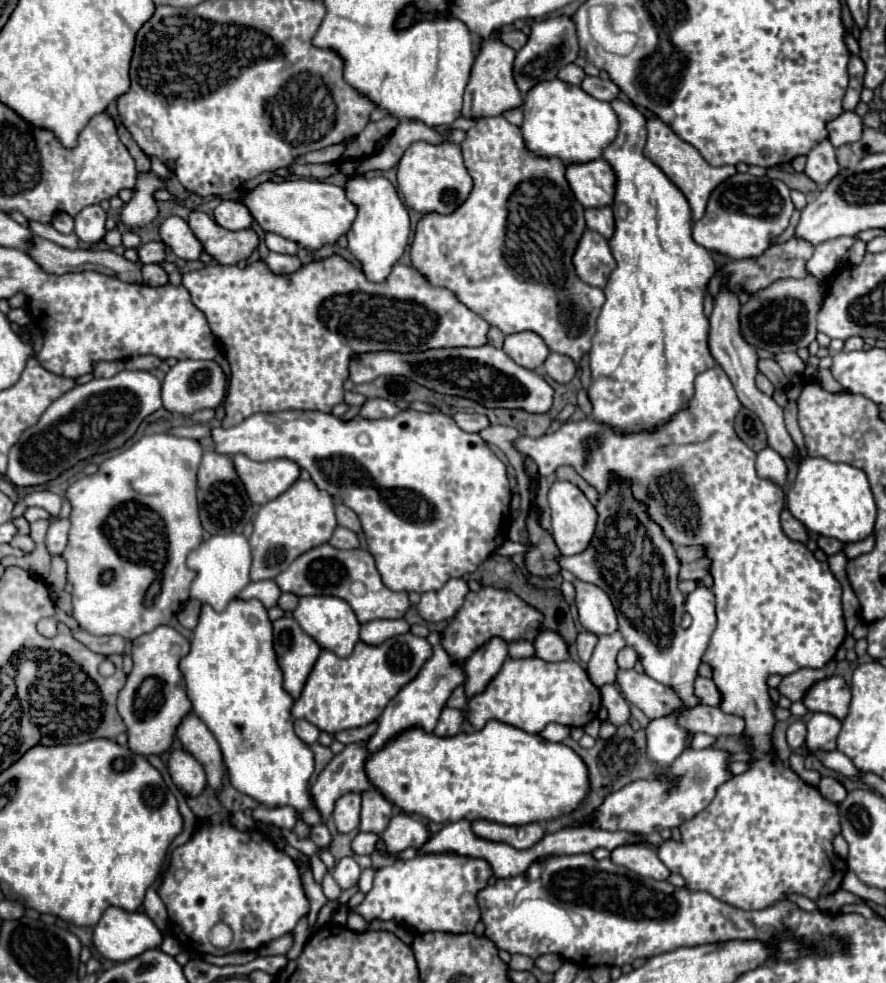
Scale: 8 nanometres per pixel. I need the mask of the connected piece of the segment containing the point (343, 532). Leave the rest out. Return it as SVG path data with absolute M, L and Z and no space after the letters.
M336 527L328 543L334 545L336 549L356 549L360 545L356 533L350 531L350 529L346 529L346 527Z

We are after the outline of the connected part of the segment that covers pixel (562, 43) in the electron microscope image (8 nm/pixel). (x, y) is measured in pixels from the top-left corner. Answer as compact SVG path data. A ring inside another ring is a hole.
M556 17L548 21L540 21L532 25L532 33L528 43L516 53L514 59L514 81L520 93L528 93L538 81L552 81L556 79L558 69L566 67L578 57L578 37L576 27L570 17Z

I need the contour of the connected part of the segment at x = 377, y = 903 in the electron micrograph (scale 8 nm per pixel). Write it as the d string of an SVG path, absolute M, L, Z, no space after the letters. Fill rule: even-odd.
M424 853L414 859L396 859L392 865L376 869L374 887L358 907L338 911L332 921L346 925L350 911L356 911L368 923L374 919L394 919L420 935L428 931L472 933L480 921L476 893L486 887L490 877L492 867L484 859L462 857L458 853Z

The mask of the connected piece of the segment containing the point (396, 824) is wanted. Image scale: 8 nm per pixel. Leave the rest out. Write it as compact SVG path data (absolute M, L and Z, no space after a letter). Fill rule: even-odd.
M396 813L380 839L384 843L386 855L396 857L408 847L422 847L428 841L428 831L420 819L406 813Z

